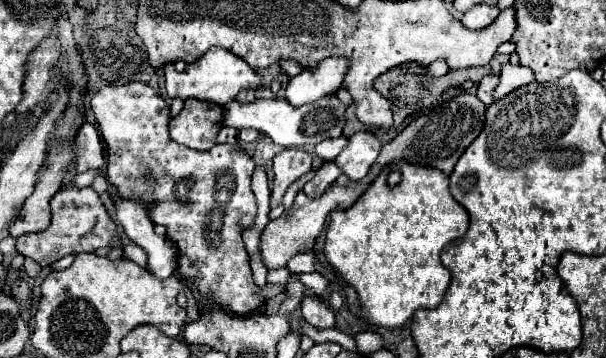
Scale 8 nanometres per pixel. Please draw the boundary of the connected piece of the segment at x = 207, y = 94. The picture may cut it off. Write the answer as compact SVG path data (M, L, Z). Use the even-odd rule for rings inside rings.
M221 47L209 49L209 53L205 53L199 61L187 65L187 69L183 73L177 73L173 63L163 65L163 71L165 71L167 95L181 97L183 101L185 99L199 99L199 101L225 105L225 103L233 101L241 89L257 89L263 83L263 77L259 73L255 73L245 61L241 61L241 57L229 53Z

